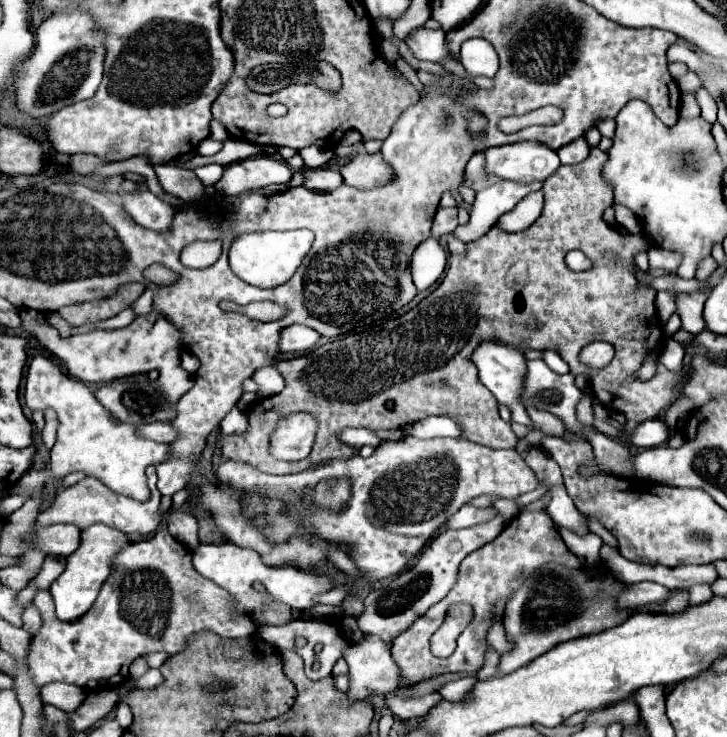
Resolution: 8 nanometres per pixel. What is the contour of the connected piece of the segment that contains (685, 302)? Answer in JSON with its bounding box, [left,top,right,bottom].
[674,292,706,334]

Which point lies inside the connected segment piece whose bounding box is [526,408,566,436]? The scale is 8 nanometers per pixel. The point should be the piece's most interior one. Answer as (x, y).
(548, 423)

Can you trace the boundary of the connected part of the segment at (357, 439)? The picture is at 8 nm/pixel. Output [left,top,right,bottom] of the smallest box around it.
[340,428,384,448]

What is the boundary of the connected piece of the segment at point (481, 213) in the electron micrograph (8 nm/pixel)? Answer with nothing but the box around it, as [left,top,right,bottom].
[452,180,542,242]

